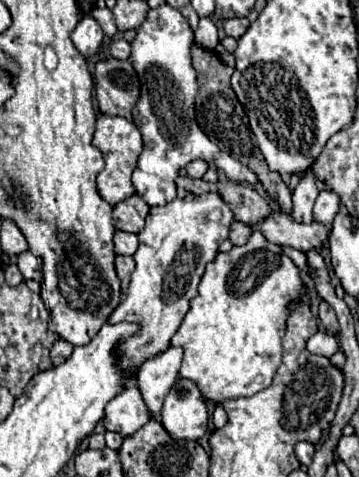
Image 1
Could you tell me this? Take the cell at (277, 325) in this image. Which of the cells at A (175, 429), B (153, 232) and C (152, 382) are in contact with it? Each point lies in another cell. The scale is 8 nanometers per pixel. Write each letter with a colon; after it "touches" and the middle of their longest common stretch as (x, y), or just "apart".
A: touches (196, 383)
B: touches (192, 298)
C: touches (182, 356)

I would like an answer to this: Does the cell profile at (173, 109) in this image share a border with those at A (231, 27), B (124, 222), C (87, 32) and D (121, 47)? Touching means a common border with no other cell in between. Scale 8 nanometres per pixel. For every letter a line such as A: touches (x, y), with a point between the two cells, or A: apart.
A: apart
B: touches (142, 199)
C: apart
D: touches (131, 51)

